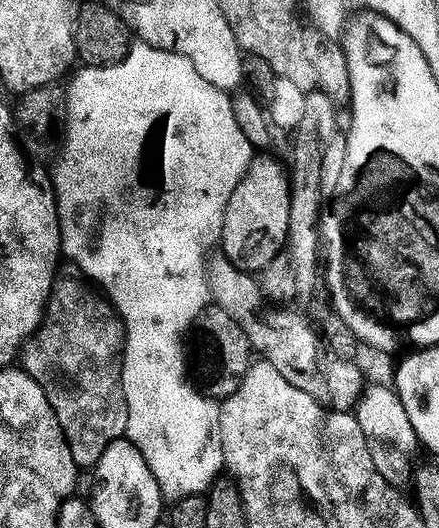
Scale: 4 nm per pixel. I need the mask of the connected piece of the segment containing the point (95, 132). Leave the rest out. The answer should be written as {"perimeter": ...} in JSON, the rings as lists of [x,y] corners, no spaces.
{"perimeter":[[[137,39],[130,44],[129,53],[122,61],[117,61],[114,65],[85,65],[79,69],[67,81],[63,140],[59,146],[59,156],[52,166],[54,169],[51,169],[51,184],[57,200],[57,218],[61,228],[61,252],[82,269],[80,272],[104,294],[121,319],[123,326],[121,386],[123,399],[127,405],[125,437],[141,452],[147,467],[151,467],[151,475],[155,475],[155,483],[159,483],[162,498],[196,497],[204,494],[217,480],[222,472],[223,462],[221,446],[217,444],[215,436],[217,409],[214,402],[202,395],[200,388],[192,384],[189,386],[185,382],[185,353],[187,354],[185,340],[193,320],[204,311],[206,305],[210,304],[207,258],[221,240],[227,199],[231,199],[231,191],[235,191],[239,179],[253,162],[255,146],[249,142],[247,135],[243,135],[243,131],[239,131],[239,123],[231,112],[230,94],[207,83],[207,79],[203,79],[203,75],[199,75],[199,71],[195,71],[195,67],[191,67],[191,63],[183,55],[151,47],[146,41]]]}

